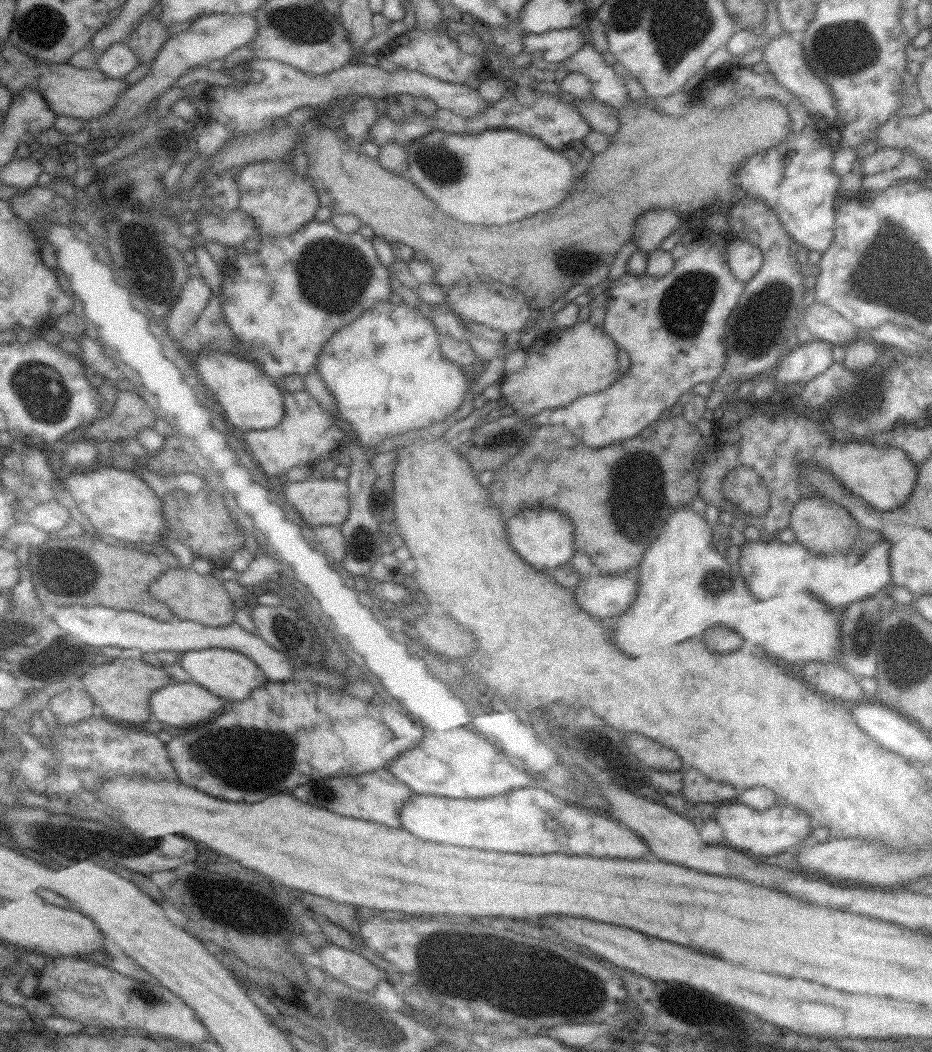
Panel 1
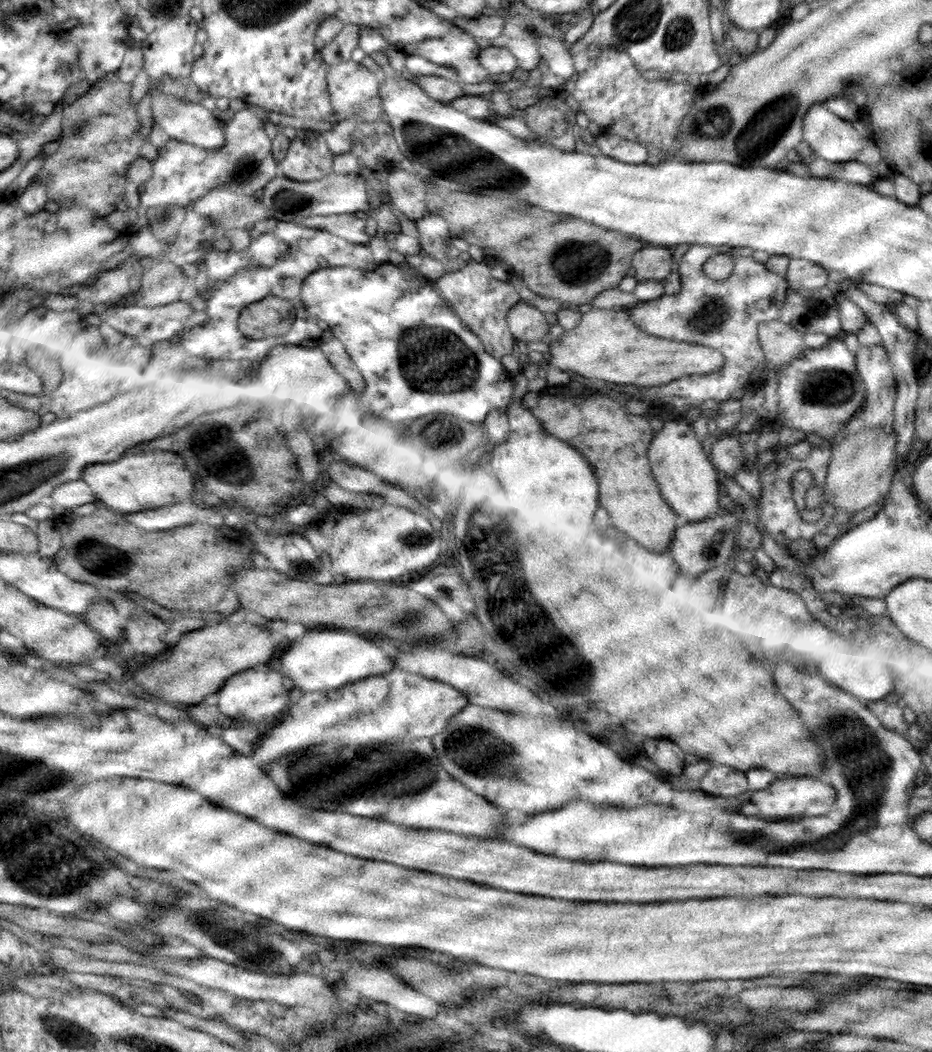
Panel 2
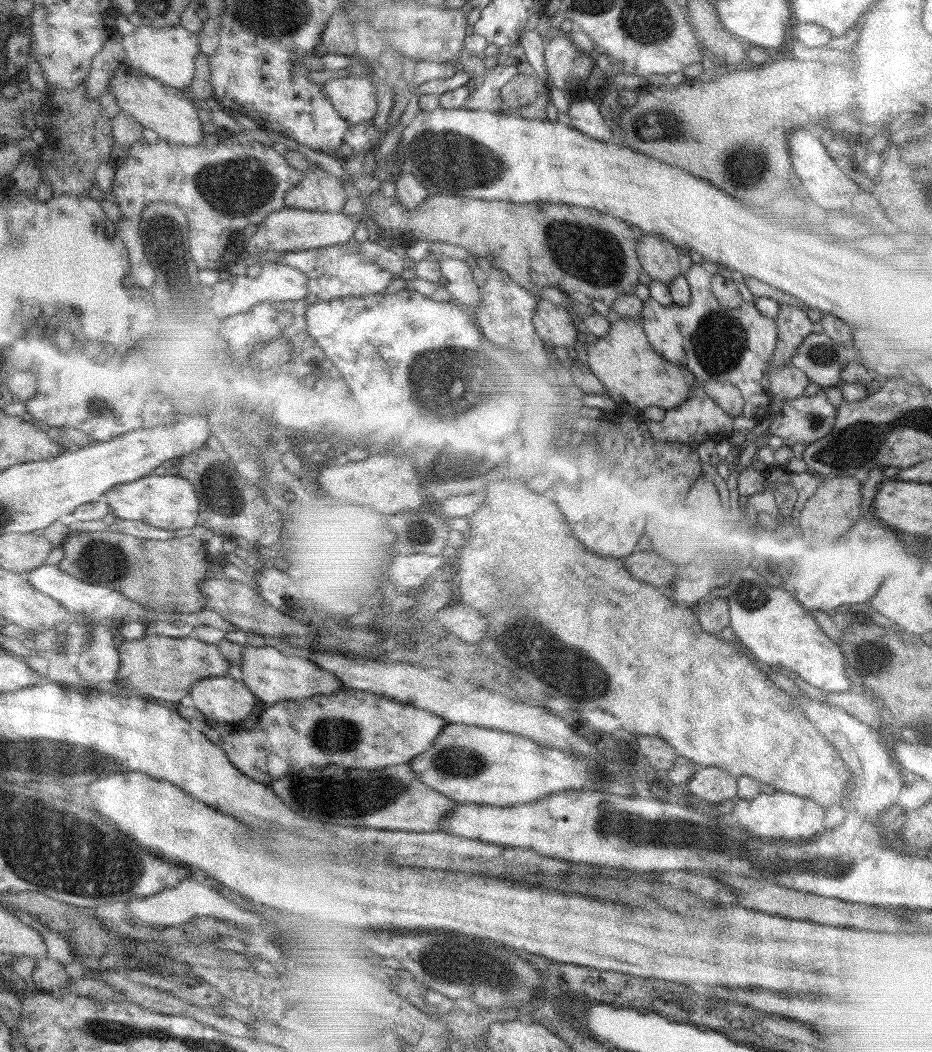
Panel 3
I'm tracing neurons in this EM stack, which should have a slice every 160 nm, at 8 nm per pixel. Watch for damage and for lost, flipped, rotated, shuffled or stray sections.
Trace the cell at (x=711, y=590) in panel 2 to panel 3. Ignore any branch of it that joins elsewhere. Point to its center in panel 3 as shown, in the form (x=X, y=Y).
(x=713, y=615)

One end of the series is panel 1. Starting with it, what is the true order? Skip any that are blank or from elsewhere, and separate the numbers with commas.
1, 3, 2

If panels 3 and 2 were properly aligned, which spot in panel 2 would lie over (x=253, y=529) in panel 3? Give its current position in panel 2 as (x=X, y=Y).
(x=264, y=502)

